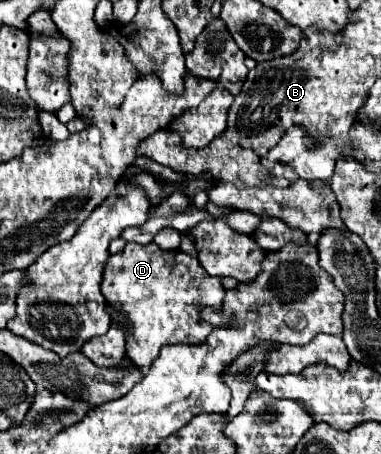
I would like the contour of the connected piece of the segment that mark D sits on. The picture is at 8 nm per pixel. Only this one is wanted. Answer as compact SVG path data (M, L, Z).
M127 243L119 255L109 255L101 293L107 303L115 303L115 307L127 311L127 317L131 319L131 327L123 329L129 335L127 357L141 369L149 369L163 345L201 343L211 327L199 323L199 307L219 307L223 301L223 285L219 277L203 271L199 261L183 251L163 251L155 243Z

